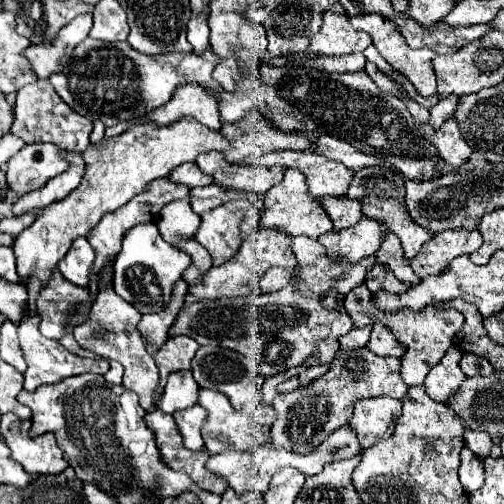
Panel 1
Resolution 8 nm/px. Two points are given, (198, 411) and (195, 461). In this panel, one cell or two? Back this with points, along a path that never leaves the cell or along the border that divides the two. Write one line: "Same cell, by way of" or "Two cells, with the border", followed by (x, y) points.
Two cells, with the border (172, 414), (181, 432), (184, 446), (188, 450), (193, 451), (205, 449)

